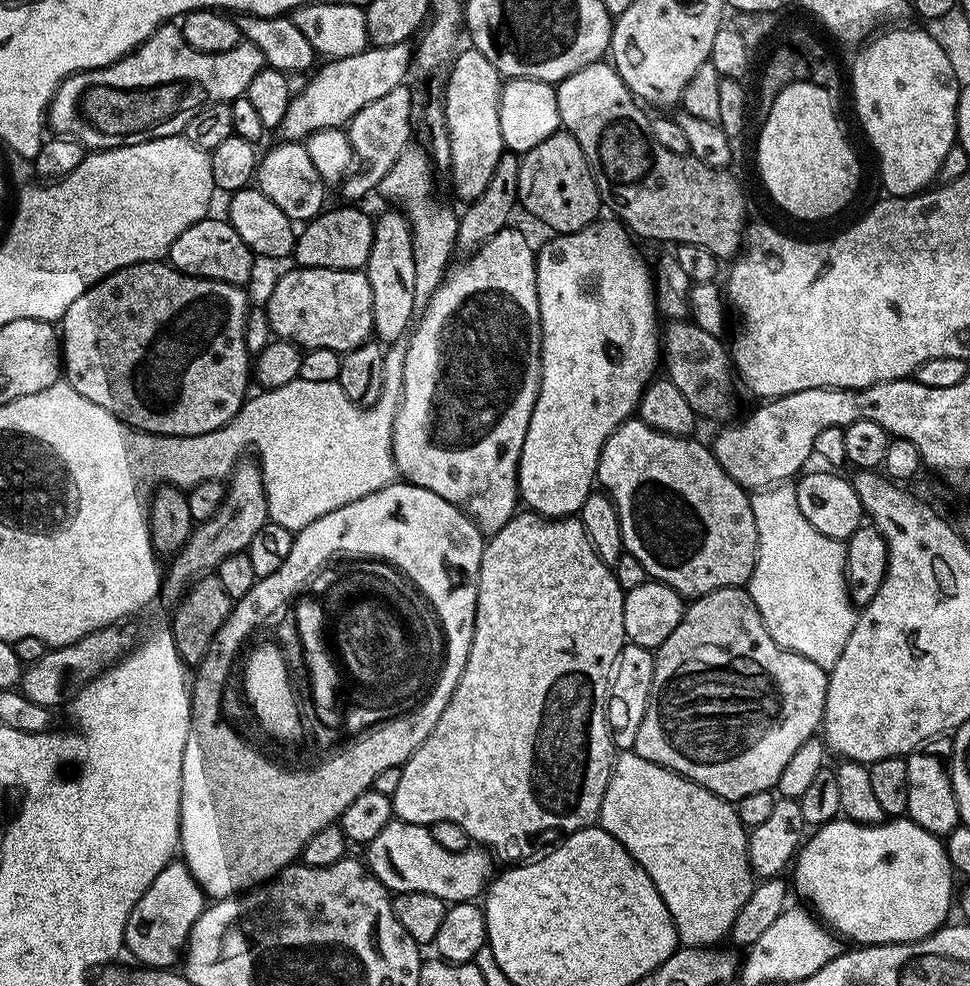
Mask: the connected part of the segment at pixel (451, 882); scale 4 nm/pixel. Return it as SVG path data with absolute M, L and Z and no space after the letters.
M395 818L382 826L382 831L366 845L366 852L368 871L392 894L434 894L434 898L442 898L448 904L461 904L464 900L475 901L487 889L494 875L493 857L483 847L470 846L464 852L445 850L434 842L431 827Z

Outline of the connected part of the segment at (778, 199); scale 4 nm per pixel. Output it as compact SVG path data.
M808 80L786 86L776 98L760 128L760 145L756 148L756 164L760 167L760 180L772 200L784 212L800 220L824 220L836 216L852 200L860 184L860 164L856 152L848 145L836 108L832 105L833 93Z

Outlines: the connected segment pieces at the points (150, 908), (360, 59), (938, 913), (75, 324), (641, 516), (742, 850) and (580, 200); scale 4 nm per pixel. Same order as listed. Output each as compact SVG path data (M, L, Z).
M183 859L173 860L172 863L164 867L162 874L158 874L158 878L154 878L154 882L150 882L146 894L142 894L142 898L138 898L134 910L130 910L126 922L124 948L127 951L132 951L133 958L143 967L172 968L175 965L175 960L177 963L181 959L188 943L190 930L194 926L194 922L198 922L198 918L204 913L205 907L206 897L204 891L200 888L194 874L188 869L188 865L184 863Z
M411 43L378 48L369 46L350 58L328 60L319 65L320 70L304 89L297 91L286 110L284 123L280 125L279 135L288 142L303 142L311 132L327 128L344 128L364 106L378 102L390 90L401 87L408 76L408 68L414 64L414 48Z
M837 818L828 824L819 825L813 832L816 833L813 836L811 833L805 839L794 857L794 863L790 868L790 873L792 872L792 876L790 875L790 884L794 889L795 895L797 892L805 900L801 901L814 909L820 923L831 929L835 935L843 938L845 941L853 940L851 943L856 946L867 946L870 944L912 944L915 940L925 940L927 936L935 934L939 928L945 927L946 921L949 919L949 917L947 918L948 911L954 908L954 892L952 896L952 876L954 877L954 869L948 857L948 849L945 841L941 837L934 835L933 832L928 832L925 828L918 826L913 820L907 818L888 818L879 824L859 824L853 820Z
M151 260L134 266L119 268L106 279L98 281L82 298L76 299L68 307L62 321L62 372L66 382L82 394L82 398L90 398L102 410L110 410L124 424L139 432L152 432L155 436L197 436L210 434L210 430L224 428L240 412L250 384L250 353L246 346L246 322L250 311L248 296L239 284L227 284L217 280L204 280L200 276L187 276L173 268L171 263Z
M629 418L609 434L608 441L602 446L602 454L598 458L596 467L596 484L608 493L608 497L612 499L618 510L618 522L622 526L625 553L638 558L638 562L642 562L642 566L651 579L670 586L685 598L705 596L719 588L738 588L747 585L752 579L752 571L756 565L756 519L752 502L746 489L738 482L731 480L726 470L722 470L722 466L714 458L712 449L707 443L699 444L696 438L687 436L671 436L646 426L646 422L642 422L639 418Z
M624 750L615 757L612 765L612 777L608 779L606 794L602 798L598 824L599 827L605 828L636 859L638 866L642 866L642 870L646 870L646 874L650 874L650 882L654 882L658 894L662 894L662 902L666 902L666 910L670 910L670 918L674 922L681 945L690 948L716 946L723 941L720 940L723 936L725 939L729 935L734 918L738 918L738 910L742 910L742 906L746 906L746 898L750 898L754 887L754 873L748 865L748 832L744 823L738 818L735 807L729 801L722 799L721 796L715 796L710 790L706 790L700 784L695 784L692 780L687 780L677 772L672 772L668 768L663 768L642 758L635 750Z
M563 130L546 138L546 142L538 142L534 150L520 156L518 190L522 208L537 216L542 223L549 224L556 234L587 228L597 219L596 211L602 208L600 192L582 154L582 146L578 146L574 137Z

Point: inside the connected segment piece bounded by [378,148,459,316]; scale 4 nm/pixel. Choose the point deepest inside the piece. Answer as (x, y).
(409, 182)

